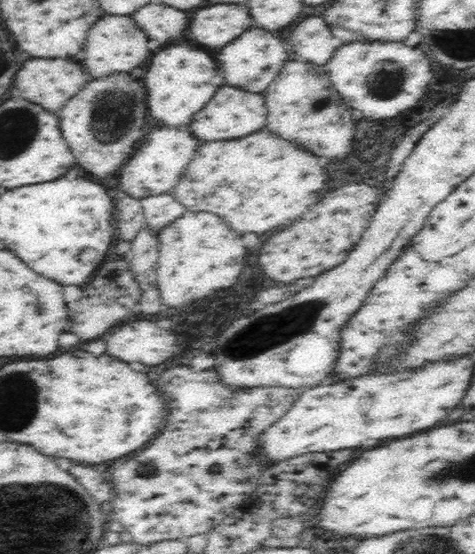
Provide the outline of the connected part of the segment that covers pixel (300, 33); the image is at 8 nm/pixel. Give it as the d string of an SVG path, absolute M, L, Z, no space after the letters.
M308 16L292 28L290 44L296 59L317 65L326 64L342 42L318 16Z

